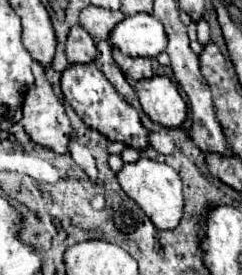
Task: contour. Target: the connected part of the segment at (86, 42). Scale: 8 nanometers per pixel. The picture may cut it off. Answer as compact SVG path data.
M79 25L71 27L69 39L67 39L67 59L69 59L69 63L71 65L91 63L95 57L97 57L97 47L95 47L95 41L91 39L91 35Z

